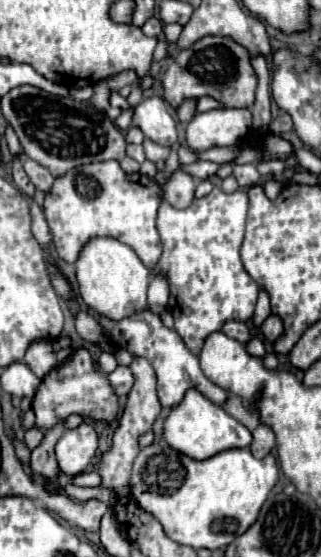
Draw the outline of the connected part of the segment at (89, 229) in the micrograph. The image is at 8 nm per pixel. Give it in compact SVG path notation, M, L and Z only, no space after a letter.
M107 160L107 162L93 162L89 166L79 166L69 170L63 176L57 176L51 190L45 196L45 218L49 222L49 228L53 232L53 244L61 260L75 264L81 250L85 244L97 236L105 238L115 238L129 248L135 250L135 254L143 260L143 264L151 270L159 258L161 258L161 238L155 228L155 218L157 218L157 208L161 202L161 188L153 178L147 178L145 174L127 174L121 170L117 160Z

